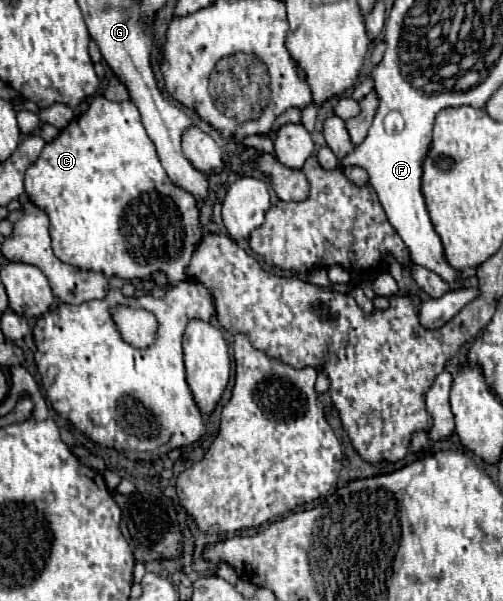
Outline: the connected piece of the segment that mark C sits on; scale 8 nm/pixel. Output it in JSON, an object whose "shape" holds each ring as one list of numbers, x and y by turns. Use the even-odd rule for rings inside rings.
{"shape":[[96,95,90,101,88,109,80,117,72,119,68,123,68,127,64,127,54,141,46,143,44,151,40,153,40,159,32,167,28,167,28,171,24,175,24,187,26,187,30,203,34,203,38,209,42,209,48,215,48,219,50,219,50,237,52,237,52,251,54,251,54,255,62,263,76,265,76,267,86,269,86,271,98,271,98,273,104,273,106,277,120,277,120,279,152,281,152,275,156,271,164,273,168,277,170,285,176,285,176,283,182,283,182,281,188,279,186,269,188,269,190,257,192,257,196,245,200,243,200,239,203,237,203,228,199,219,200,210,193,195,174,185,168,179,168,175,166,175,166,171,164,171,164,167,162,167,162,163,160,163,160,159,156,155,156,147,154,147,152,139,148,139,148,133,146,133,142,121,140,121,138,107,130,100,114,102,108,101,102,95],[170,199,176,205,176,211,170,211]]}

